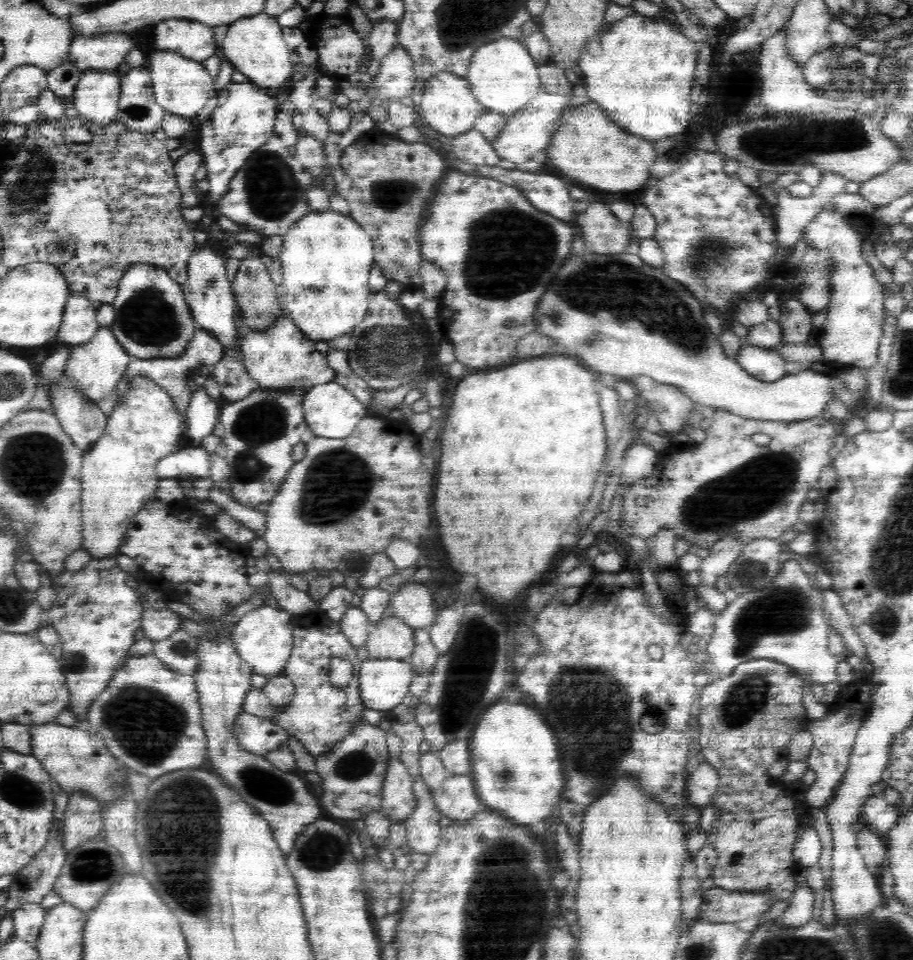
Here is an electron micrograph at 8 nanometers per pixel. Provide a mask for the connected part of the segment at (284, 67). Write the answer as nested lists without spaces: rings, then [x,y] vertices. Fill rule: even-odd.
[[[264,11],[252,16],[243,16],[228,25],[228,33],[222,43],[219,55],[235,67],[235,71],[244,74],[249,82],[277,99],[285,98],[289,92],[295,64],[284,41],[282,26],[275,16]]]

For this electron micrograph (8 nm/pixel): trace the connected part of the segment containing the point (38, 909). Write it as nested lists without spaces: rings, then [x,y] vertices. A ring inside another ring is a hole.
[[[24,903],[14,909],[9,922],[14,936],[35,944],[40,934],[47,909],[40,903]]]

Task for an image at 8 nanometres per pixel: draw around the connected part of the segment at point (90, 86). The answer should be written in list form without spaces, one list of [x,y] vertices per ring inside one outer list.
[[[115,70],[84,71],[74,89],[74,98],[71,104],[80,113],[79,120],[83,122],[94,121],[103,125],[116,121],[116,115],[120,112],[121,79]]]

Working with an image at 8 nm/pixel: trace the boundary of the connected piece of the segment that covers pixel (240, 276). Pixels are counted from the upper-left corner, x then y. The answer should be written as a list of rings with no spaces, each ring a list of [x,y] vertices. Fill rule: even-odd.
[[[250,257],[242,260],[232,283],[232,293],[234,301],[238,305],[243,322],[240,330],[241,336],[244,336],[250,329],[265,329],[278,320],[283,313],[283,300],[275,294],[276,285],[270,277],[267,268],[259,258]]]

